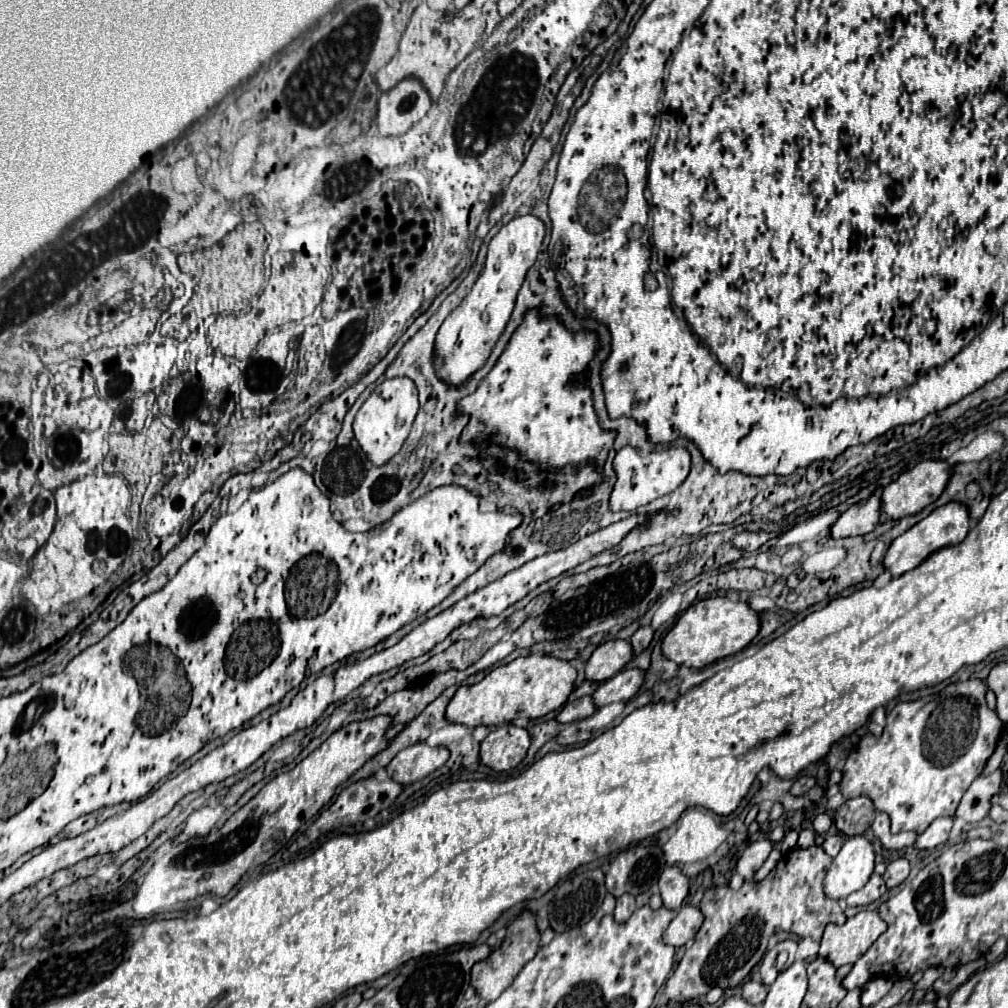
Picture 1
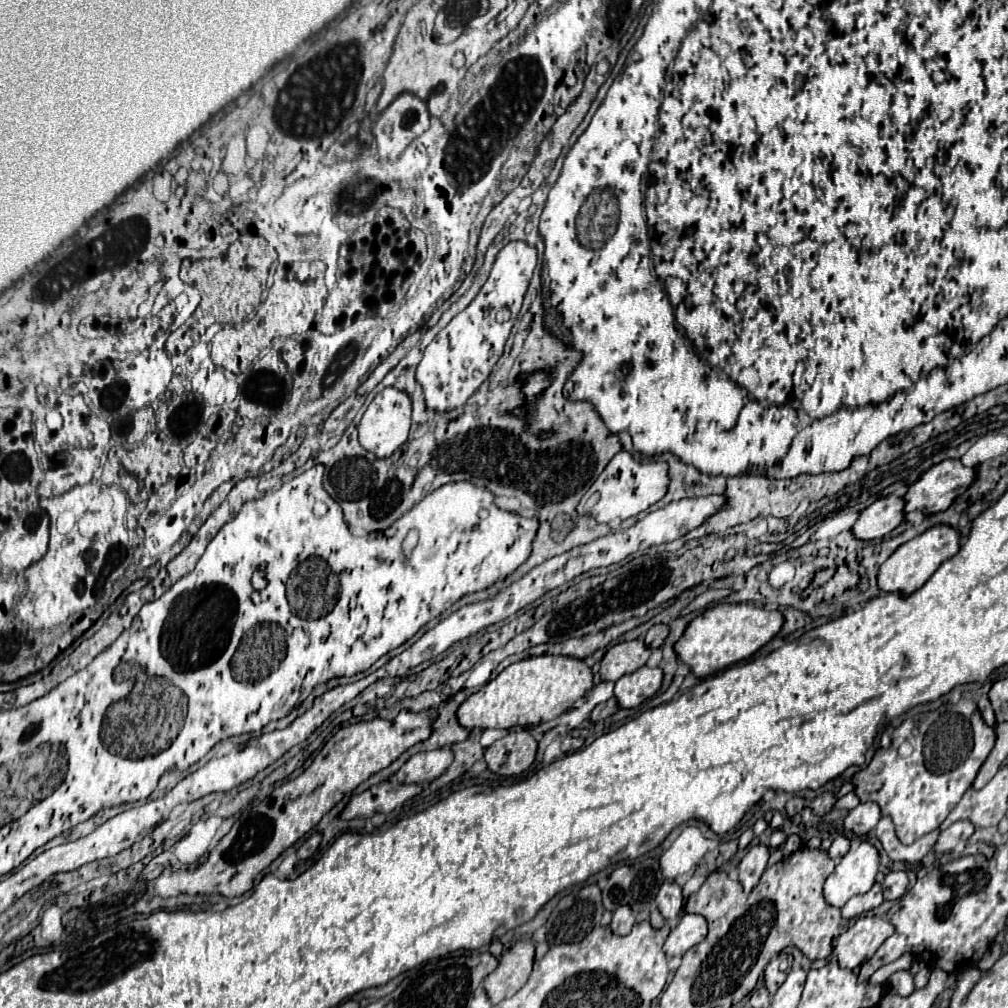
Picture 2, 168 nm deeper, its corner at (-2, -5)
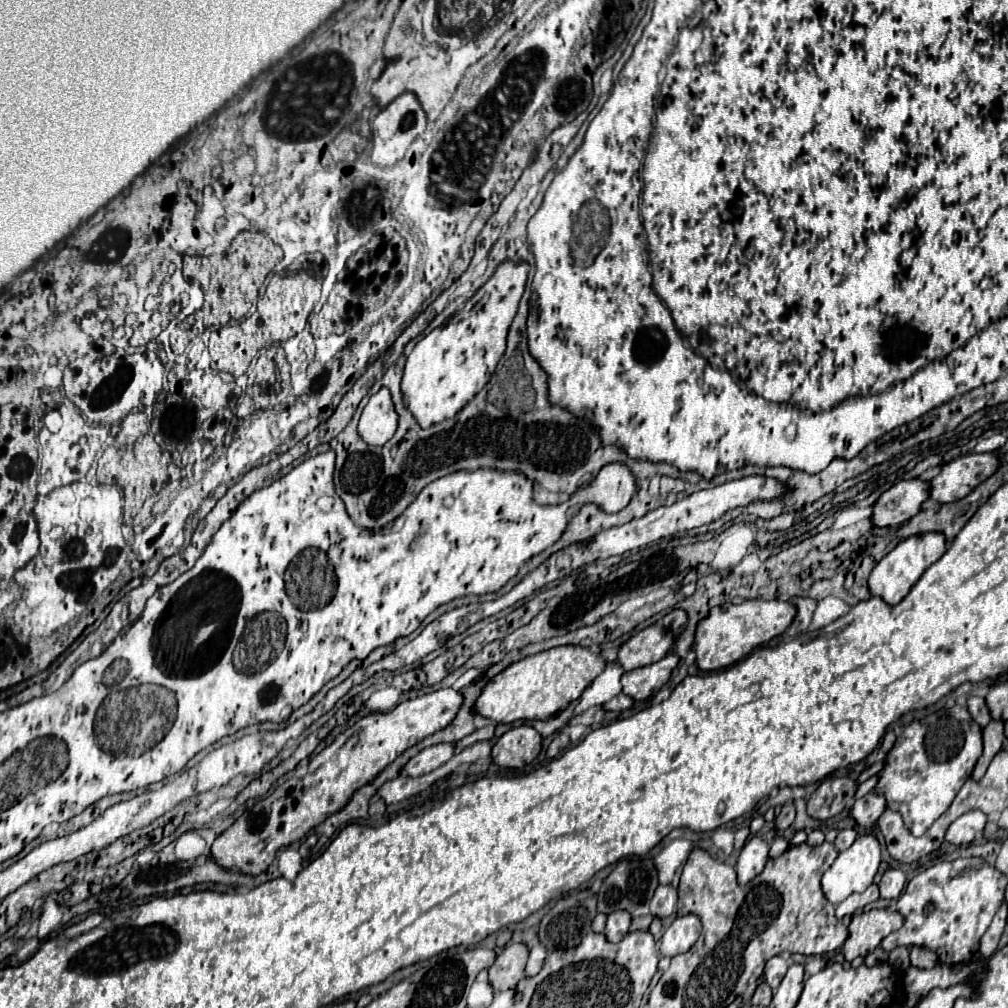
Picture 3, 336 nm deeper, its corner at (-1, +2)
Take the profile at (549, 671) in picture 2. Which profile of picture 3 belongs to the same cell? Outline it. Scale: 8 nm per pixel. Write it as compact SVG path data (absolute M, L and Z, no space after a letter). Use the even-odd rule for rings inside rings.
M558 646L526 656L504 668L482 688L474 704L474 712L502 724L510 724L514 720L548 720L562 712L570 702L578 700L604 666L606 662L600 656L582 646Z

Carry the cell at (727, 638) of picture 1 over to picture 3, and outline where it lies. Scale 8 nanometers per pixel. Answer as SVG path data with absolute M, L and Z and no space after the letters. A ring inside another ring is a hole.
M744 600L740 604L722 604L710 610L696 626L694 634L694 652L696 664L704 672L722 670L740 658L748 656L760 644L782 634L796 614L796 606L780 600Z

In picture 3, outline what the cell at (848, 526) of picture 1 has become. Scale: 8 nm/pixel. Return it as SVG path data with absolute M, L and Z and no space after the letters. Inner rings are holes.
M902 480L886 490L874 504L872 524L880 528L898 526L920 512L920 504L928 498L928 482Z

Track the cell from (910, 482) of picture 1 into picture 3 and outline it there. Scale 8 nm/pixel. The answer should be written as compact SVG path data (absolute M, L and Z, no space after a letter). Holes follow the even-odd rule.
M966 454L942 464L938 476L930 480L930 500L938 504L954 502L968 496L980 482L990 478L998 468L996 454Z

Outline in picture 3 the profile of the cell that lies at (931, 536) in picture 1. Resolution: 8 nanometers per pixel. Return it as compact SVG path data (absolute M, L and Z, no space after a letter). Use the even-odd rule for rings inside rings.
M928 532L928 534L910 536L910 538L902 540L892 552L888 552L874 566L870 580L868 580L870 592L874 596L880 596L882 600L886 600L888 604L898 604L910 592L910 588L918 582L918 578L926 572L926 568L930 568L936 560L940 560L944 552L946 552L946 538L942 532Z

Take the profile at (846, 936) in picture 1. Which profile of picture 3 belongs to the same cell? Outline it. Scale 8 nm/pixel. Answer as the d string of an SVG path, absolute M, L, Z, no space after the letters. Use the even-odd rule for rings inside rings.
M892 908L856 914L848 926L848 938L842 946L844 960L852 962L858 956L864 958L868 952L880 946L884 936L898 930L902 924L902 916Z

